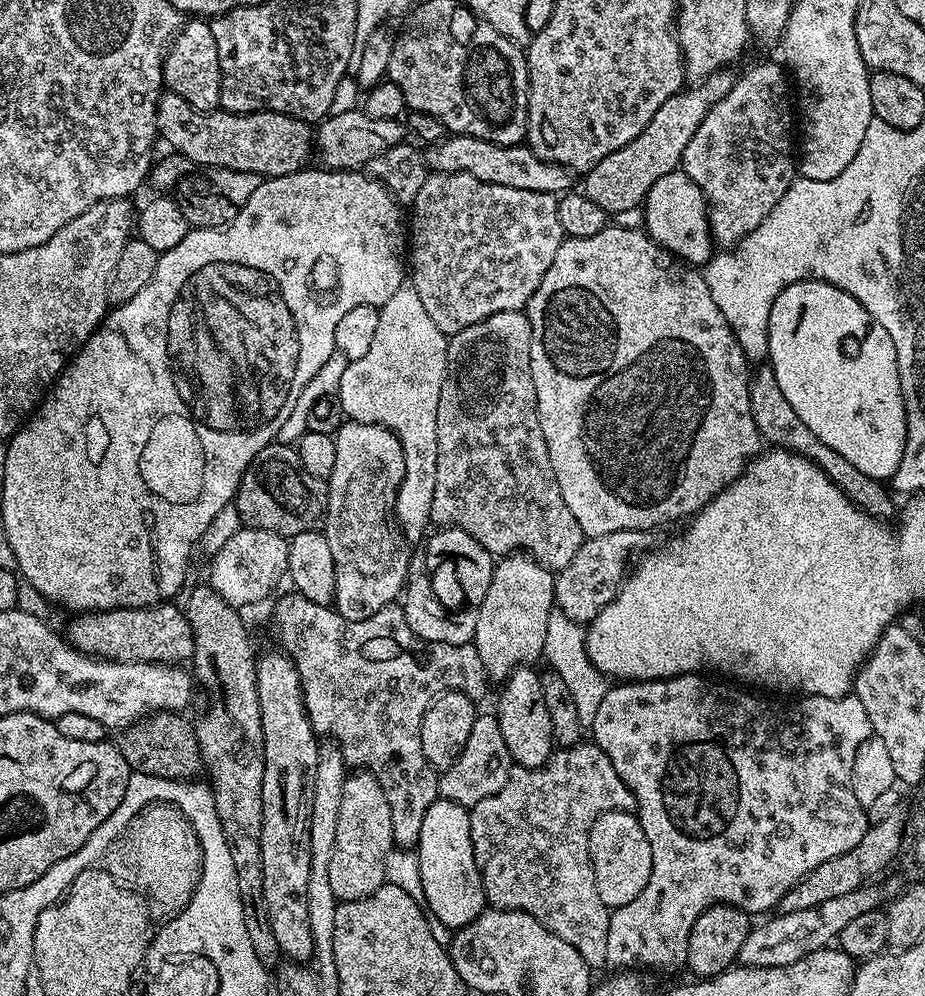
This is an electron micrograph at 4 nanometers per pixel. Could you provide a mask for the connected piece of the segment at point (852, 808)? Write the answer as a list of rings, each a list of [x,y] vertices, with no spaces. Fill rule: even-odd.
[[[693,674],[665,680],[620,682],[609,687],[607,694],[602,698],[602,706],[598,706],[598,714],[594,714],[594,722],[590,725],[590,736],[592,732],[591,739],[602,750],[602,754],[606,754],[610,762],[614,762],[614,770],[618,770],[618,778],[622,778],[622,782],[626,782],[626,786],[634,794],[635,815],[646,834],[646,842],[650,842],[652,851],[650,882],[646,882],[646,890],[642,890],[642,894],[638,894],[634,902],[626,902],[626,906],[611,909],[610,934],[606,934],[606,958],[609,969],[683,969],[688,958],[690,930],[694,922],[698,922],[700,915],[710,906],[732,904],[749,914],[768,911],[771,913],[779,905],[780,899],[807,872],[814,870],[814,866],[826,862],[829,858],[838,858],[838,854],[846,854],[846,850],[854,850],[854,846],[858,846],[858,842],[862,842],[862,838],[868,832],[870,821],[867,811],[858,802],[852,789],[854,754],[858,754],[858,746],[862,746],[862,742],[866,742],[866,738],[872,735],[870,717],[867,716],[860,699],[855,694],[838,698],[803,694],[795,698],[772,698],[776,700],[767,700],[764,696],[767,695],[757,694],[755,691],[745,690],[743,687],[733,686],[716,678],[709,678],[704,674]]]

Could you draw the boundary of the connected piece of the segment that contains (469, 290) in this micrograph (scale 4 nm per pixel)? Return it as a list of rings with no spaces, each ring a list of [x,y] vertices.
[[[432,172],[422,182],[422,190],[418,190],[418,198],[411,205],[410,216],[410,287],[422,298],[422,307],[426,314],[434,318],[434,326],[445,334],[455,334],[490,318],[499,312],[518,312],[527,305],[528,300],[538,290],[538,282],[542,282],[542,274],[550,270],[550,262],[554,262],[554,254],[558,254],[558,246],[562,246],[565,234],[562,222],[558,222],[558,199],[550,193],[538,193],[536,190],[515,189],[509,186],[483,184],[469,173]]]

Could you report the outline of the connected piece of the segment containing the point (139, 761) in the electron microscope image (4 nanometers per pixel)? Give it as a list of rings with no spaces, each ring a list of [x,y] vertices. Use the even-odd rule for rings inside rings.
[[[153,712],[150,716],[145,716],[136,724],[131,724],[129,728],[123,729],[119,733],[118,747],[122,758],[126,758],[128,767],[133,772],[141,772],[142,774],[150,774],[158,778],[170,778],[171,780],[187,780],[201,775],[202,765],[200,763],[200,751],[198,750],[198,738],[196,737],[196,729],[193,721],[187,720],[187,715],[176,712]]]

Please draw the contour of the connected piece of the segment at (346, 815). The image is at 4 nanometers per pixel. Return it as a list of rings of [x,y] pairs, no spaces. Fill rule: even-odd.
[[[363,770],[353,771],[342,786],[334,854],[330,857],[330,887],[334,889],[337,901],[366,898],[386,883],[386,854],[390,854],[394,847],[393,834],[390,802],[386,802],[386,794],[378,778]]]

